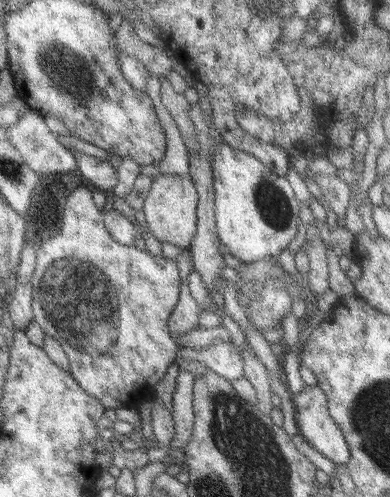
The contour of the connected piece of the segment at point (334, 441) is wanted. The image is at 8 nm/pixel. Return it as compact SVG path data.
M304 385L301 391L291 396L294 407L294 423L297 427L297 434L305 443L309 443L315 451L319 451L326 459L344 467L350 459L350 452L347 449L341 430L329 417L326 410L325 394L317 386Z

